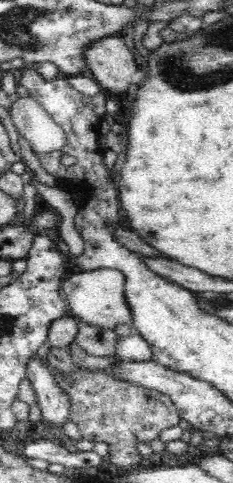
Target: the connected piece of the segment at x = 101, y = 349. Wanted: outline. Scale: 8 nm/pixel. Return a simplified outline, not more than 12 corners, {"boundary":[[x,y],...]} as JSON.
{"boundary":[[79,318],[76,342],[89,354],[113,356],[114,330],[91,327]]}

